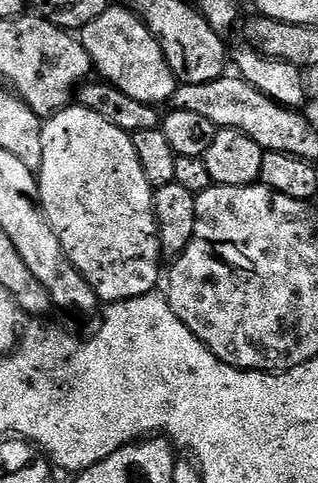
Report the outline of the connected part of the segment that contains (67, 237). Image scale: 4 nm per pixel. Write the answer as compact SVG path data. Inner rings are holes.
M69 104L59 110L42 125L42 164L38 171L40 207L48 217L62 252L78 268L78 272L94 288L101 303L121 302L138 296L146 296L161 285L160 237L156 227L156 213L152 207L154 188L138 164L138 152L134 152L132 134L115 127L98 112L79 104Z

